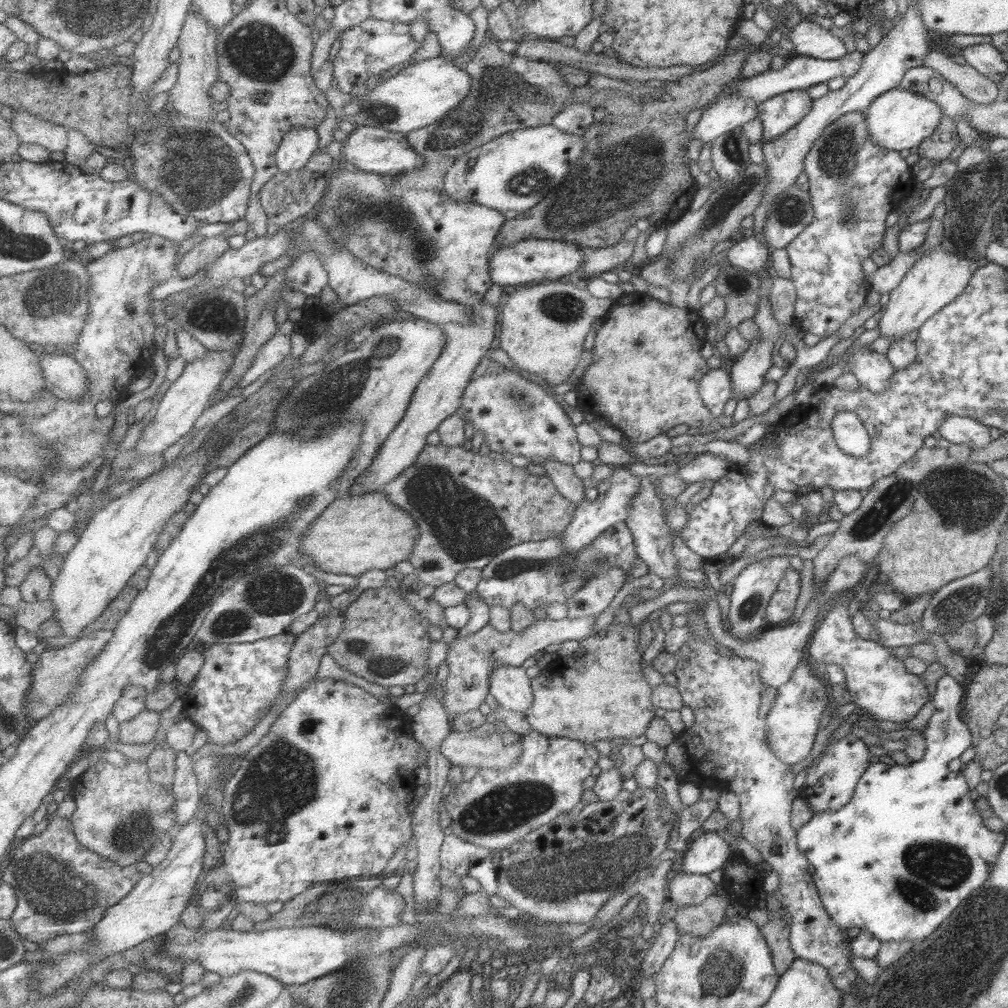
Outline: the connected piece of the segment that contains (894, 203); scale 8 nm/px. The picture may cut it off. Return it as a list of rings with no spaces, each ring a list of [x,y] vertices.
[[[859,110],[847,112],[830,122],[821,132],[821,136],[817,137],[803,162],[803,172],[809,183],[813,221],[784,250],[790,265],[789,280],[796,295],[793,306],[794,325],[804,333],[815,334],[823,339],[834,334],[847,317],[857,312],[865,302],[868,292],[864,288],[865,276],[861,261],[882,248],[886,216],[895,212],[910,196],[915,180],[899,152],[879,148],[869,140],[865,111]]]

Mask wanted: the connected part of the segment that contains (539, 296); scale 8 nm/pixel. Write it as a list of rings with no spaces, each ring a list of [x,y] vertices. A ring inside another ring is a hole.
[[[547,282],[513,292],[502,308],[500,348],[516,369],[539,375],[550,384],[567,382],[577,368],[595,318],[602,318],[613,306],[611,298],[593,297],[589,290],[575,284]]]

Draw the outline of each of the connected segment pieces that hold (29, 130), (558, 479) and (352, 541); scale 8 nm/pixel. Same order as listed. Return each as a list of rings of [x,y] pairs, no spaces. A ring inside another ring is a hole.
[[[13,111],[12,127],[23,143],[41,144],[51,152],[67,150],[67,127],[61,124],[41,119],[29,111]]]
[[[545,460],[543,462],[546,474],[553,479],[559,493],[578,505],[587,500],[585,488],[589,487],[589,481],[582,479],[576,472],[574,465],[563,464],[557,460]]]
[[[379,490],[335,500],[303,536],[301,552],[325,572],[351,575],[356,579],[369,570],[395,568],[401,561],[410,559],[419,535],[417,520]]]

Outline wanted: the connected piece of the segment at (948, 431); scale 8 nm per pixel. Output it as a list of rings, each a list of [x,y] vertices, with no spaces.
[[[949,415],[943,419],[937,432],[950,444],[969,445],[971,450],[983,448],[991,441],[988,426],[969,417]]]

